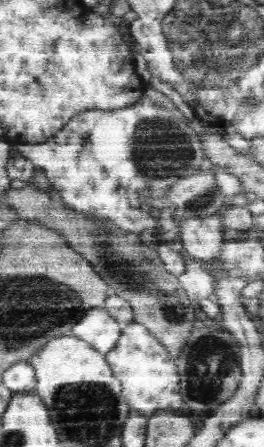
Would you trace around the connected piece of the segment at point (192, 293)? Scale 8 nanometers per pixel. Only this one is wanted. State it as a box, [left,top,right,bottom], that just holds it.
[177,255,215,299]

